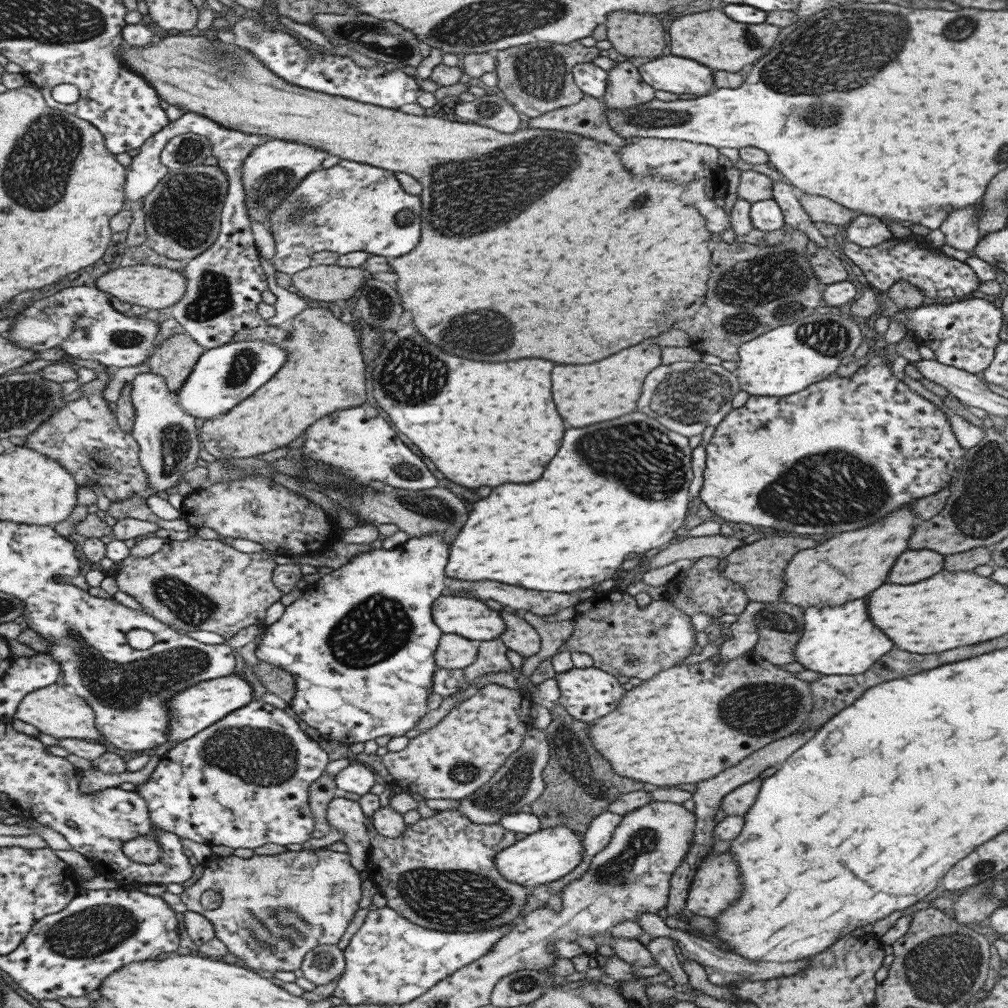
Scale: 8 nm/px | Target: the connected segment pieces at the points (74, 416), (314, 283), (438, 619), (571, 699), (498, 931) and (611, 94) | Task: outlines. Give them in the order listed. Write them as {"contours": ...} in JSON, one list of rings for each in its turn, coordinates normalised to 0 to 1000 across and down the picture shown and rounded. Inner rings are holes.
{"contours":[[[[106,368],[96,369],[92,377],[79,383],[80,394],[65,399],[47,421],[41,421],[41,425],[26,435],[23,442],[59,458],[72,470],[78,483],[92,477],[109,498],[131,491],[145,495],[155,488],[148,484],[146,470],[140,464],[138,442],[131,433],[118,425],[115,413],[106,407],[106,399],[100,395],[100,385],[104,385],[110,375]]],[[[309,262],[305,266],[288,273],[290,278],[289,285],[292,285],[295,292],[298,292],[305,299],[311,300],[330,300],[331,298],[341,298],[349,294],[349,292],[357,285],[357,280],[364,271],[357,265],[340,266],[332,263],[314,263]]],[[[438,589],[428,598],[427,608],[438,629],[450,629],[471,637],[494,633],[500,624],[493,606],[469,592]]],[[[588,661],[584,663],[568,663],[556,668],[550,668],[555,690],[553,698],[557,699],[564,710],[576,716],[586,717],[591,712],[606,706],[621,686],[608,670],[598,667]]],[[[384,899],[365,904],[358,920],[340,939],[341,962],[333,971],[330,988],[344,997],[400,996],[420,986],[433,974],[483,947],[510,915],[475,925],[432,925],[418,921]]],[[[611,58],[610,64],[601,71],[601,86],[596,100],[603,107],[620,109],[649,98],[650,88],[636,79],[624,60]]]]}

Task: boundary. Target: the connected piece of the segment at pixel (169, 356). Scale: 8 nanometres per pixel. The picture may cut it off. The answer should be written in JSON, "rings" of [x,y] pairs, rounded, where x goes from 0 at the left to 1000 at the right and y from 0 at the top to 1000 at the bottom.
{"rings":[[[186,330],[171,331],[149,349],[148,367],[162,374],[167,388],[174,393],[201,348]]]}

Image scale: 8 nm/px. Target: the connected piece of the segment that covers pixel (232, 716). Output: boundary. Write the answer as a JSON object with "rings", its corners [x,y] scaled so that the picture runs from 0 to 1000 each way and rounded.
{"rings":[[[247,695],[239,702],[234,702],[220,710],[215,716],[208,718],[205,722],[194,726],[191,730],[178,735],[174,740],[165,745],[156,757],[153,765],[148,773],[142,779],[133,780],[132,785],[139,787],[145,796],[147,809],[151,818],[157,824],[175,827],[178,831],[187,831],[197,837],[205,839],[225,839],[225,841],[255,841],[261,837],[277,837],[277,839],[285,839],[285,837],[299,837],[303,833],[309,831],[311,825],[311,816],[313,814],[309,803],[306,799],[306,782],[309,777],[320,767],[322,758],[326,754],[324,748],[314,739],[313,735],[305,731],[297,722],[295,716],[286,710],[281,703],[273,702],[264,698],[262,695]]]}

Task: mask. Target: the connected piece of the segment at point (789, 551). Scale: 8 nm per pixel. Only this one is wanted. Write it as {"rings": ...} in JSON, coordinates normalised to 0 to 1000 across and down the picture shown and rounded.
{"rings":[[[780,530],[777,532],[760,531],[746,540],[727,546],[719,555],[720,560],[716,570],[728,578],[734,579],[738,585],[740,594],[745,597],[767,597],[774,593],[776,584],[776,569],[783,555],[791,548],[809,544],[811,538],[797,534],[791,530]]]}

